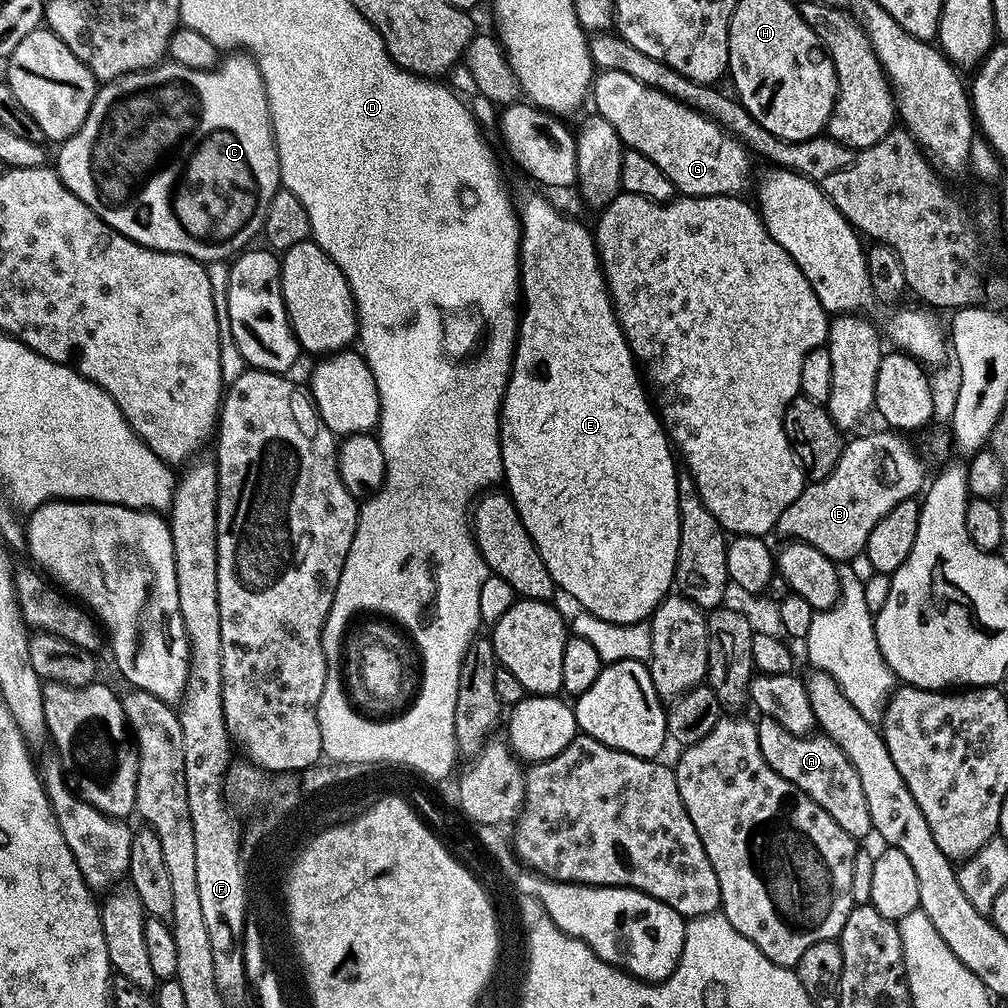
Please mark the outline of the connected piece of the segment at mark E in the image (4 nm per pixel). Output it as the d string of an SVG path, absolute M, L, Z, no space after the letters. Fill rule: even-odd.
M528 196L525 198L524 205L519 205L518 208L518 219L520 221L520 291L522 293L522 311L518 316L516 349L512 355L512 369L508 375L508 385L504 391L504 401L500 407L500 453L502 454L502 466L504 467L503 483L506 485L506 491L511 496L514 506L522 518L522 526L526 526L526 530L538 550L538 554L542 554L542 562L546 562L546 570L550 570L552 580L556 583L557 589L561 593L565 592L566 595L573 596L580 603L579 607L583 611L594 614L600 621L605 620L611 624L638 624L647 621L654 609L664 601L664 597L673 591L676 579L678 526L680 525L680 519L678 518L678 494L676 493L678 469L676 469L677 461L674 459L674 448L668 439L668 433L664 431L664 426L659 415L657 415L653 405L650 403L650 396L646 391L645 385L642 383L642 376L638 371L636 359L632 356L630 346L626 342L623 330L620 328L612 300L608 296L608 283L604 281L604 270L600 267L600 255L596 253L596 241L593 233L589 229L587 232L578 221L571 220L568 216L563 216L550 201L543 200L540 196Z

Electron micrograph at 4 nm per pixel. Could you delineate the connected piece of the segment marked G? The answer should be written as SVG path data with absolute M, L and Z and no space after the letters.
M618 70L600 72L593 79L590 100L596 103L595 115L606 118L606 122L618 130L618 138L624 147L638 150L638 154L646 154L646 158L650 158L650 162L654 162L654 166L658 166L658 170L670 178L679 195L734 196L743 193L743 188L748 184L748 175L752 172L753 157L741 140L736 139L731 132L724 131L709 116L650 86L642 86L638 78L630 78L630 74L622 74Z

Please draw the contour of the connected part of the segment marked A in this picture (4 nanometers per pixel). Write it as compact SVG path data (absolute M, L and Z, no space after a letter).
M760 716L755 725L762 758L770 762L770 770L774 770L774 774L782 774L786 782L798 786L798 790L818 802L818 806L822 806L822 810L826 810L826 814L830 814L830 818L834 818L846 834L857 838L873 835L870 809L866 806L862 782L858 782L858 770L854 770L850 758L846 758L844 751L830 737L823 734L792 734L786 726L778 726L778 722L769 716Z

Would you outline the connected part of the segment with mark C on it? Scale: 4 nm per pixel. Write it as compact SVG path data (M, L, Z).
M236 50L219 61L214 68L191 68L175 62L161 62L137 72L127 72L117 80L110 80L99 85L94 102L90 106L90 114L86 114L86 122L71 138L59 145L60 153L56 156L54 171L60 181L75 196L82 198L102 222L106 222L118 234L141 244L143 248L157 248L160 252L177 252L201 262L211 260L227 261L235 257L241 250L247 249L255 236L259 237L266 222L266 209L270 206L270 198L282 187L280 182L280 159L276 149L276 136L272 133L270 106L266 98L266 86L262 82L262 74L255 60L244 50Z

